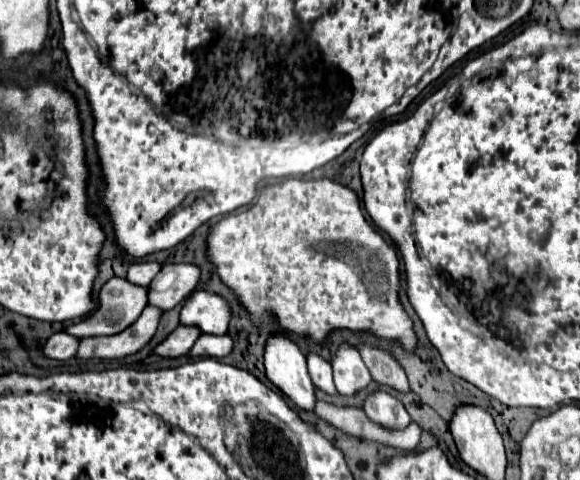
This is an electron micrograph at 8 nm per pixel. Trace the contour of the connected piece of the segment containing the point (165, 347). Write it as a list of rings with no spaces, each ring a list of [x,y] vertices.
[[[179,325],[163,343],[155,347],[159,357],[181,357],[191,351],[201,331],[195,325]]]

